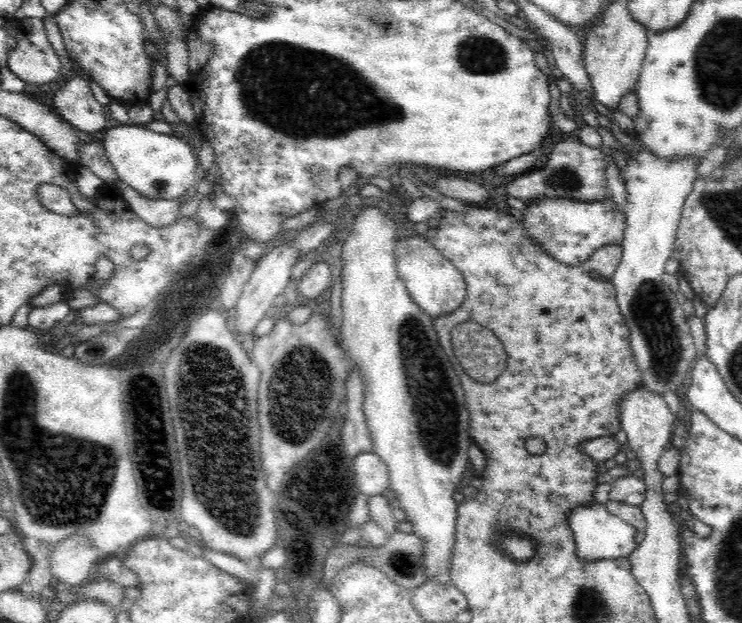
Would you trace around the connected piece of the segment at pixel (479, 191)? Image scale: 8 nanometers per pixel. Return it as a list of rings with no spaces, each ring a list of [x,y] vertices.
[[[456,175],[440,178],[436,182],[436,192],[455,198],[461,203],[476,206],[481,206],[490,198],[490,194],[484,186],[480,186],[480,184],[466,178],[459,176],[456,178]]]

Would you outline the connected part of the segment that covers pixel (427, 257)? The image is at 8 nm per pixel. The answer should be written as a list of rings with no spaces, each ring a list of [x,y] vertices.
[[[406,233],[397,243],[395,251],[397,272],[405,283],[412,300],[433,319],[440,315],[449,315],[466,298],[466,281],[453,262],[444,258],[431,241],[421,236]]]

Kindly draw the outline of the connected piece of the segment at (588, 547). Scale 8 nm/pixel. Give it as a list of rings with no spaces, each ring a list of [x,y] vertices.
[[[596,502],[592,506],[578,506],[570,514],[566,514],[568,525],[574,533],[576,553],[582,561],[597,561],[629,556],[639,545],[636,542],[638,530],[634,526],[623,521],[618,516],[610,513],[604,503]]]

